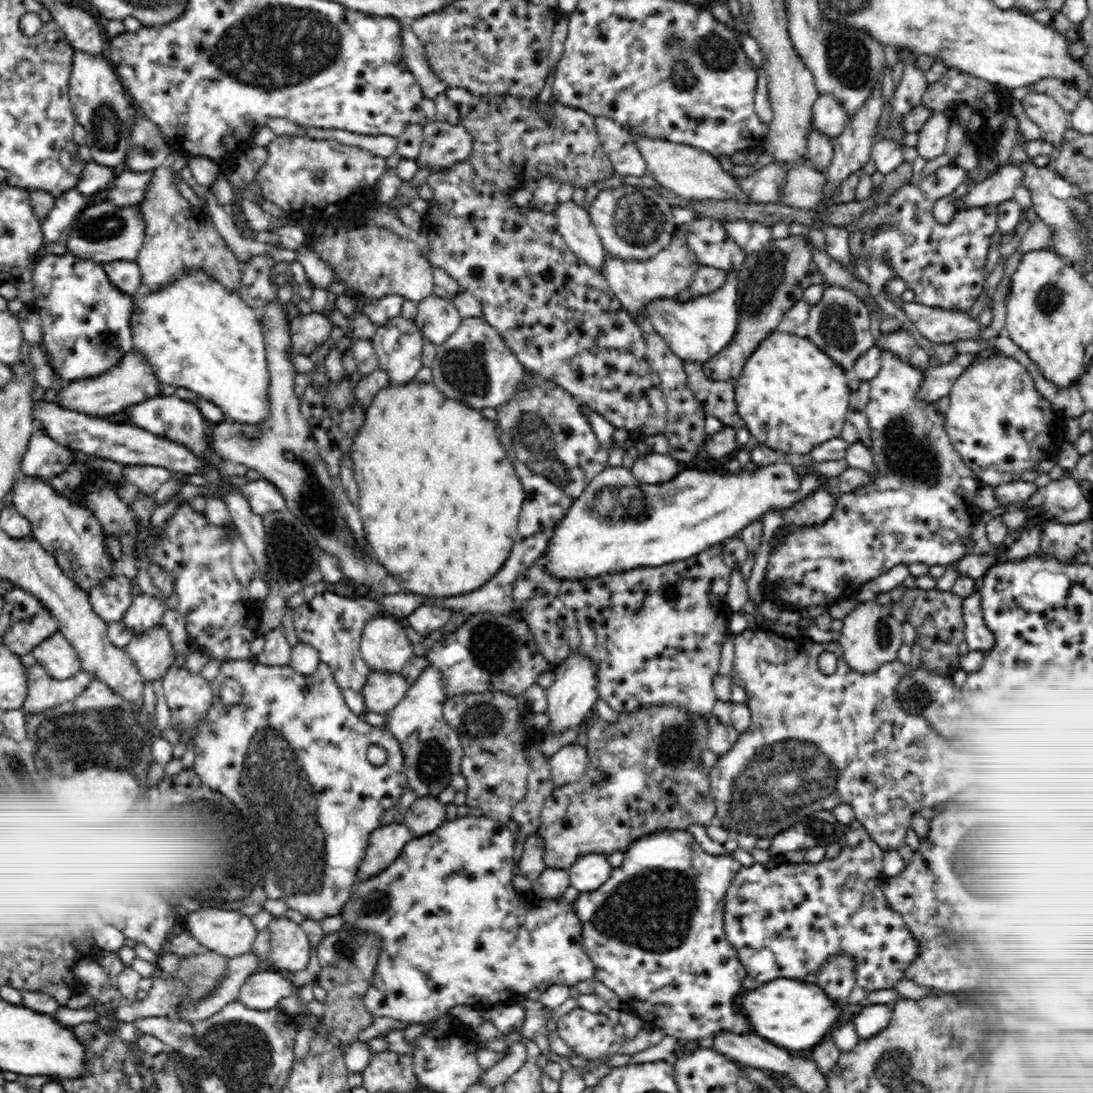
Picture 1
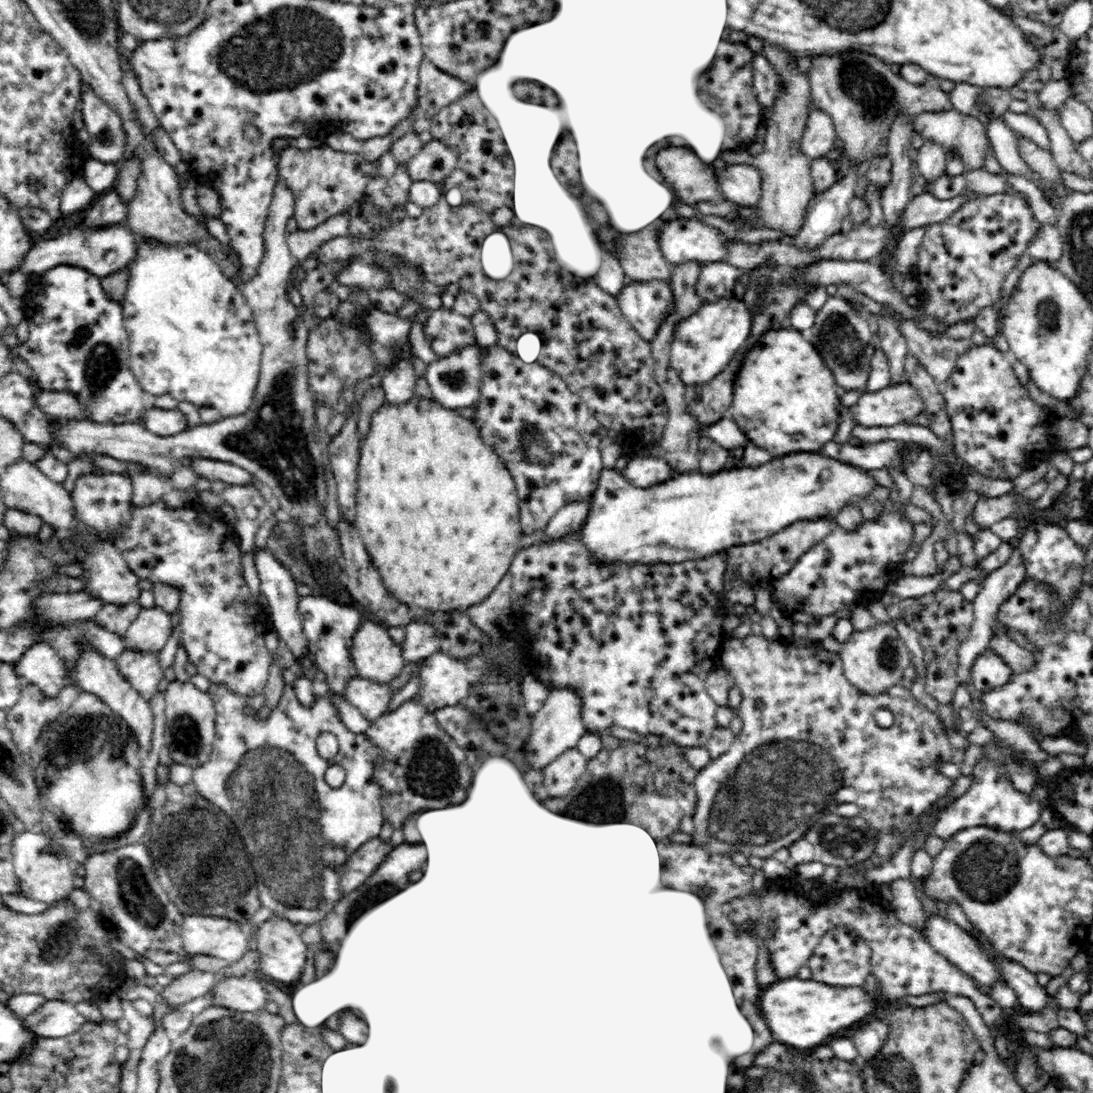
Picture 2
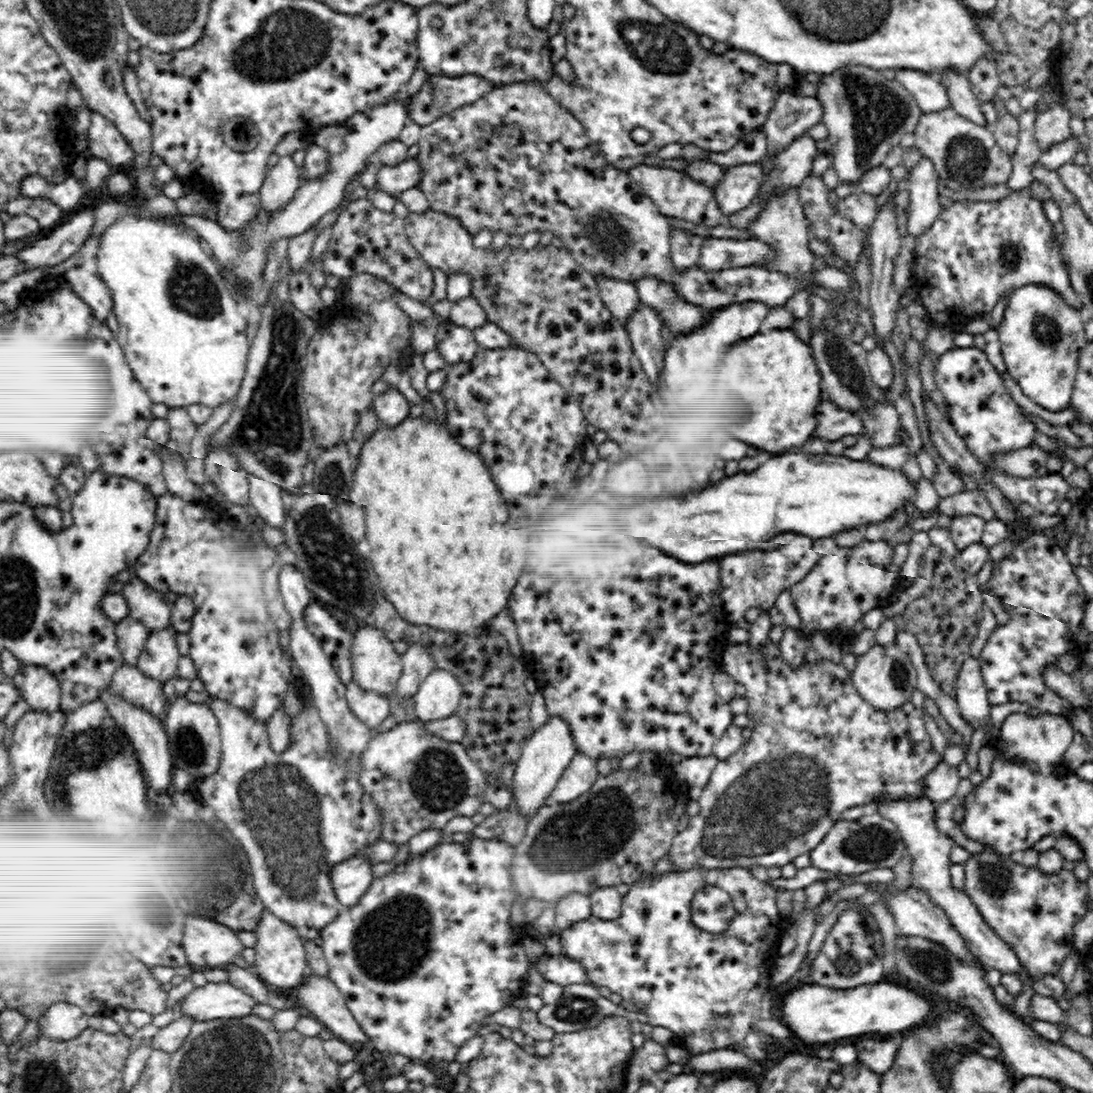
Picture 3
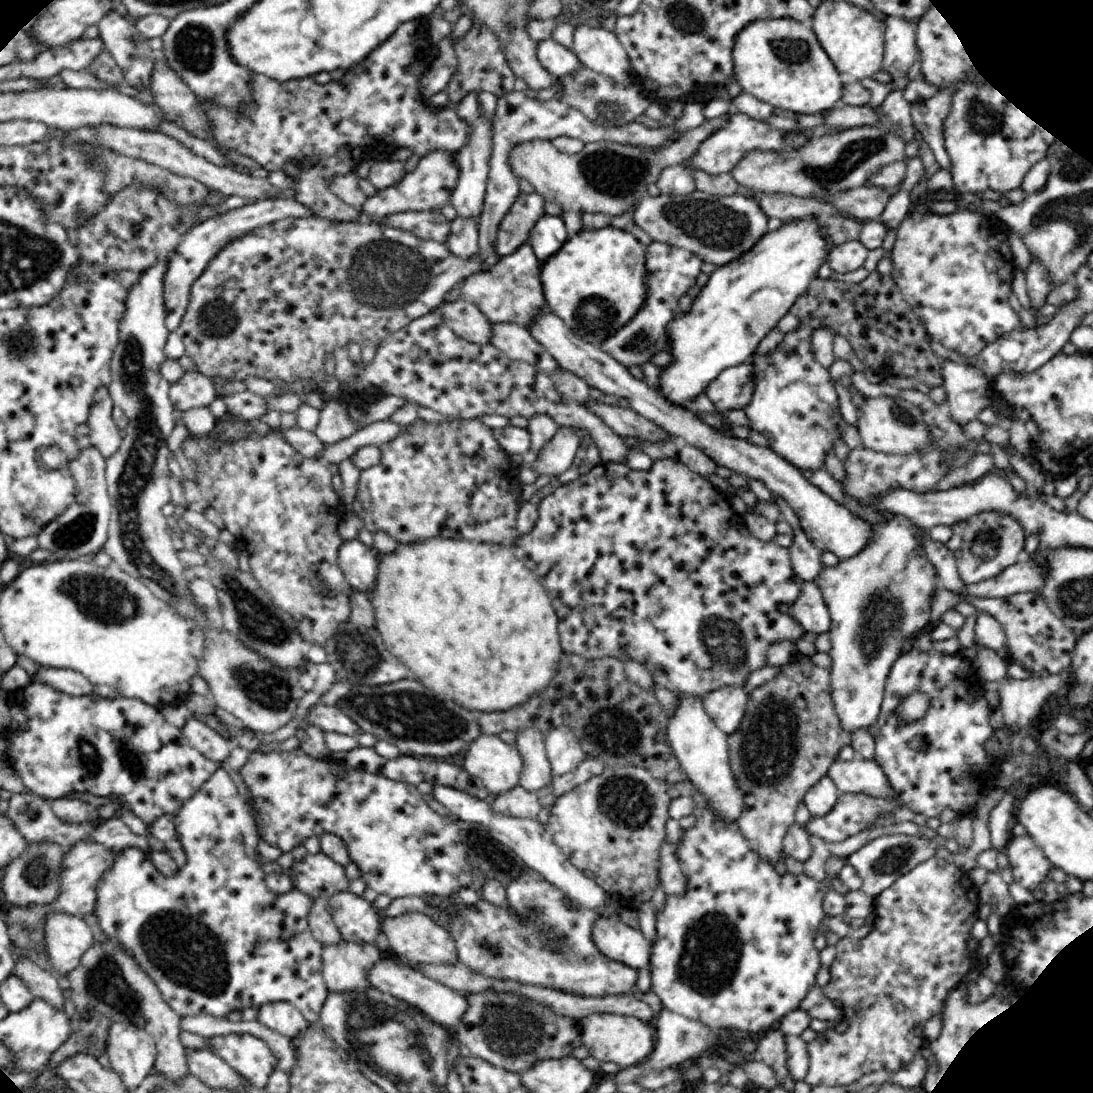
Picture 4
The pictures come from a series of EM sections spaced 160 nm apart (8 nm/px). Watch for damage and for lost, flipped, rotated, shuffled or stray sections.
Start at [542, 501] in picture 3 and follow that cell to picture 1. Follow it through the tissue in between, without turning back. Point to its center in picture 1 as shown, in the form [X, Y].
[544, 431]

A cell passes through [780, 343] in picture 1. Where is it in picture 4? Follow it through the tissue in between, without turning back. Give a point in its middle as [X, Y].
[595, 284]

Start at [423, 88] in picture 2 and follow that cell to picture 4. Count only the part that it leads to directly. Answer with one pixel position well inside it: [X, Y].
[191, 257]

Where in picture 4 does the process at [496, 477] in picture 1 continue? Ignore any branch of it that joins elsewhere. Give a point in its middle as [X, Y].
[472, 621]

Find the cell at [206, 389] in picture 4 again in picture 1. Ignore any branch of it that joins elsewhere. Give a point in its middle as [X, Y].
[446, 145]

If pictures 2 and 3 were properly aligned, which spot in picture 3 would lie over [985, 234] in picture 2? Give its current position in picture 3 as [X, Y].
[977, 233]

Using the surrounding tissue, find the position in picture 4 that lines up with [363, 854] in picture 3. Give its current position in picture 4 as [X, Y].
[618, 901]

